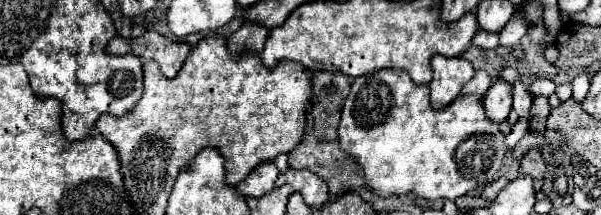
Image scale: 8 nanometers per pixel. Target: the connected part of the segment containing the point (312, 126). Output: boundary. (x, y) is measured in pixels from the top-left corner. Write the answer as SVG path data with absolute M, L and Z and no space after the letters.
M313 73L313 97L311 105L307 107L307 125L301 143L289 153L289 165L295 169L307 169L319 177L325 179L329 185L329 191L333 195L341 195L343 189L359 189L367 187L363 181L363 169L359 169L359 163L339 147L339 137L337 137L337 127L339 127L339 117L341 117L341 107L343 101L349 93L351 87L351 77L345 73Z

